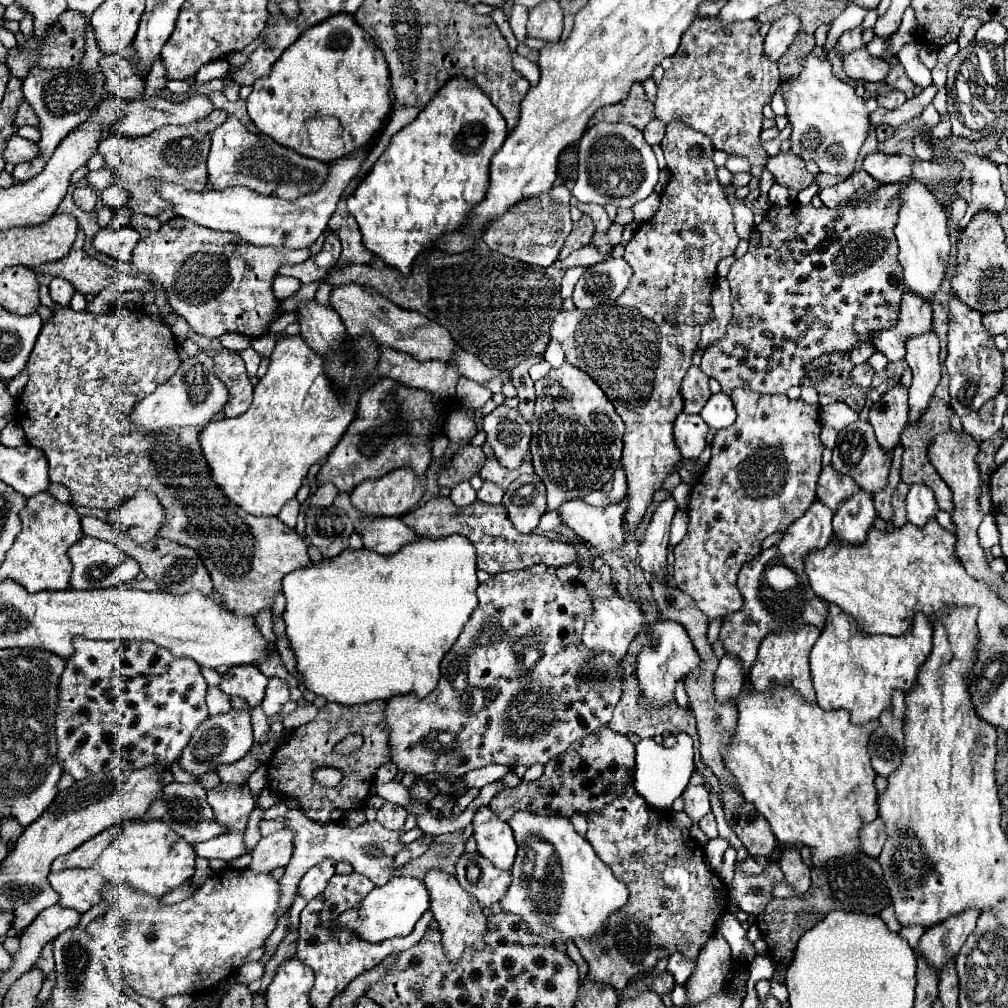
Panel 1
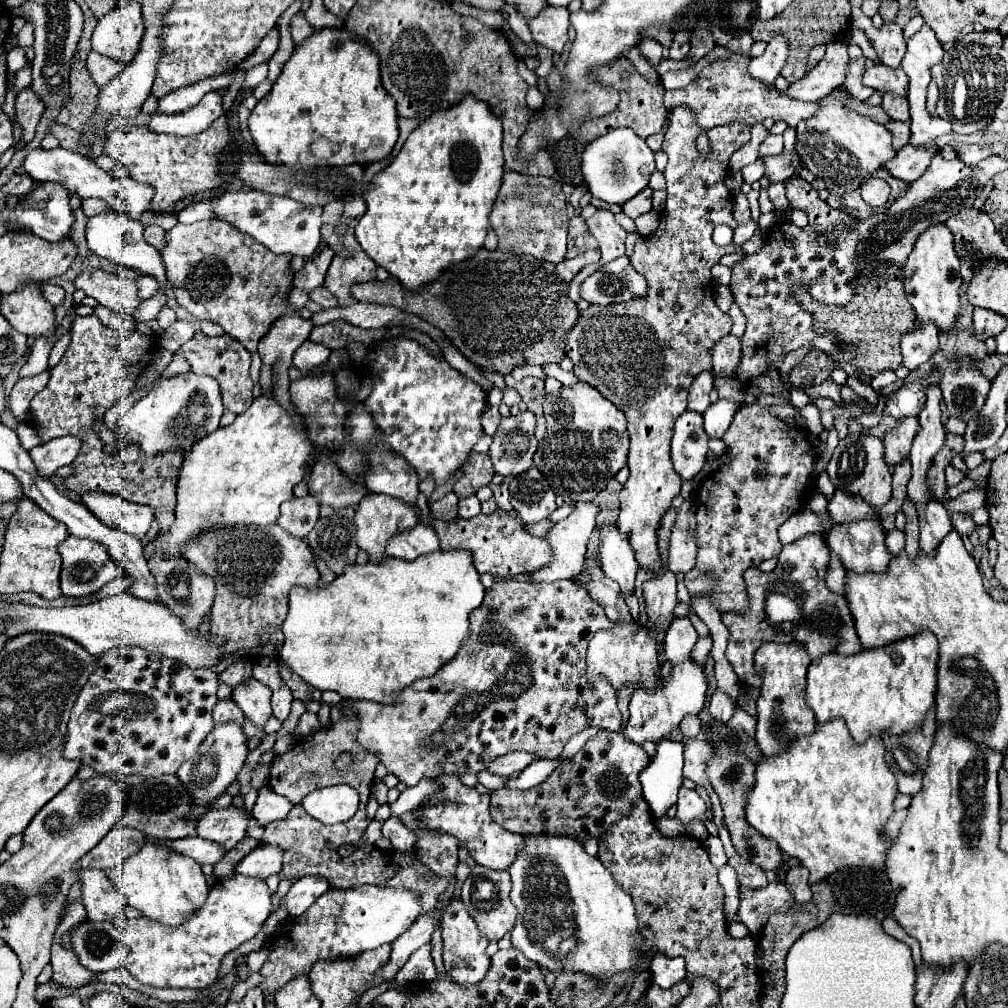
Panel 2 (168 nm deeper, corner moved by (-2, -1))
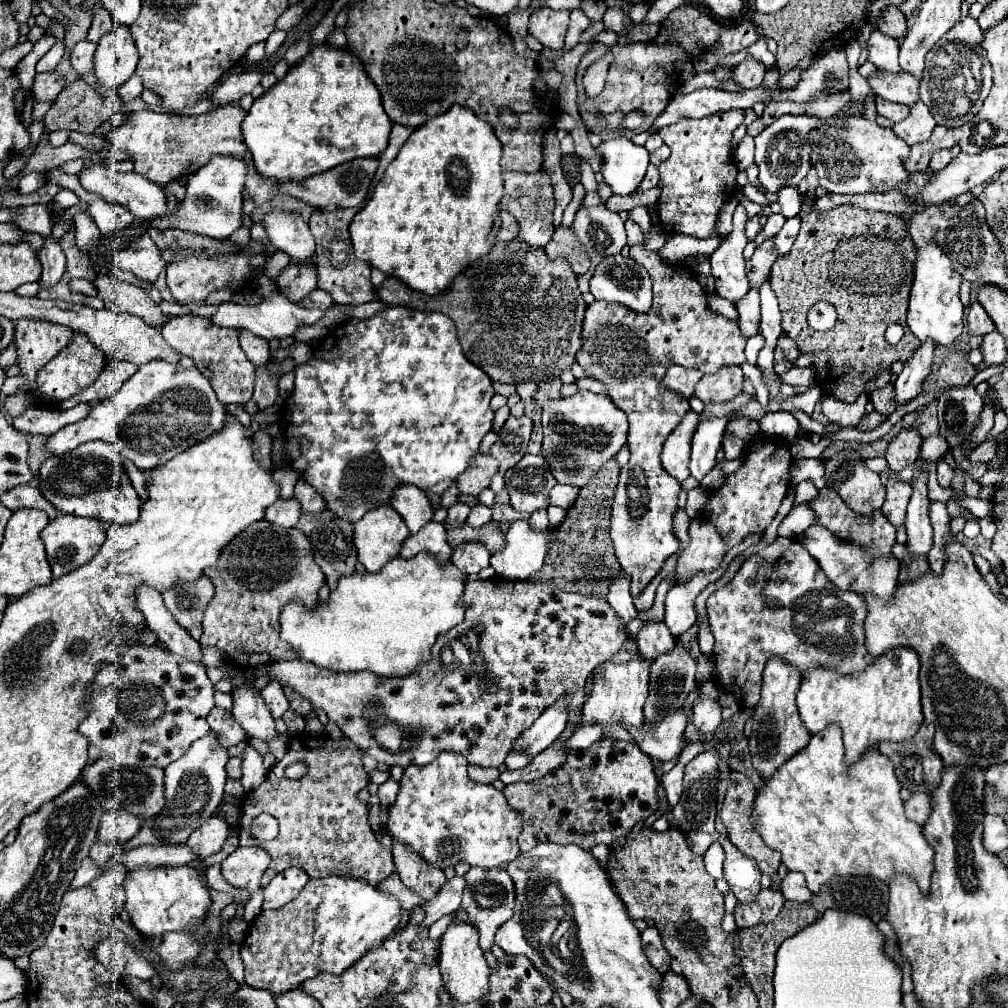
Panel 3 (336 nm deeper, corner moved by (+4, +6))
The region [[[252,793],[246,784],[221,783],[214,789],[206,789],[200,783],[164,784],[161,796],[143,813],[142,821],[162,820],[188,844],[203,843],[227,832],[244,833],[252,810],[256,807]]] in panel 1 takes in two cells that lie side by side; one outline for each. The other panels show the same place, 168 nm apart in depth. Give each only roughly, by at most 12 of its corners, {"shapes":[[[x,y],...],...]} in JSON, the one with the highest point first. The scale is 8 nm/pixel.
{"shapes":[[[200,783],[164,784],[140,819],[191,845],[228,832]],[[246,784],[206,791],[215,822],[244,833],[256,807]]]}

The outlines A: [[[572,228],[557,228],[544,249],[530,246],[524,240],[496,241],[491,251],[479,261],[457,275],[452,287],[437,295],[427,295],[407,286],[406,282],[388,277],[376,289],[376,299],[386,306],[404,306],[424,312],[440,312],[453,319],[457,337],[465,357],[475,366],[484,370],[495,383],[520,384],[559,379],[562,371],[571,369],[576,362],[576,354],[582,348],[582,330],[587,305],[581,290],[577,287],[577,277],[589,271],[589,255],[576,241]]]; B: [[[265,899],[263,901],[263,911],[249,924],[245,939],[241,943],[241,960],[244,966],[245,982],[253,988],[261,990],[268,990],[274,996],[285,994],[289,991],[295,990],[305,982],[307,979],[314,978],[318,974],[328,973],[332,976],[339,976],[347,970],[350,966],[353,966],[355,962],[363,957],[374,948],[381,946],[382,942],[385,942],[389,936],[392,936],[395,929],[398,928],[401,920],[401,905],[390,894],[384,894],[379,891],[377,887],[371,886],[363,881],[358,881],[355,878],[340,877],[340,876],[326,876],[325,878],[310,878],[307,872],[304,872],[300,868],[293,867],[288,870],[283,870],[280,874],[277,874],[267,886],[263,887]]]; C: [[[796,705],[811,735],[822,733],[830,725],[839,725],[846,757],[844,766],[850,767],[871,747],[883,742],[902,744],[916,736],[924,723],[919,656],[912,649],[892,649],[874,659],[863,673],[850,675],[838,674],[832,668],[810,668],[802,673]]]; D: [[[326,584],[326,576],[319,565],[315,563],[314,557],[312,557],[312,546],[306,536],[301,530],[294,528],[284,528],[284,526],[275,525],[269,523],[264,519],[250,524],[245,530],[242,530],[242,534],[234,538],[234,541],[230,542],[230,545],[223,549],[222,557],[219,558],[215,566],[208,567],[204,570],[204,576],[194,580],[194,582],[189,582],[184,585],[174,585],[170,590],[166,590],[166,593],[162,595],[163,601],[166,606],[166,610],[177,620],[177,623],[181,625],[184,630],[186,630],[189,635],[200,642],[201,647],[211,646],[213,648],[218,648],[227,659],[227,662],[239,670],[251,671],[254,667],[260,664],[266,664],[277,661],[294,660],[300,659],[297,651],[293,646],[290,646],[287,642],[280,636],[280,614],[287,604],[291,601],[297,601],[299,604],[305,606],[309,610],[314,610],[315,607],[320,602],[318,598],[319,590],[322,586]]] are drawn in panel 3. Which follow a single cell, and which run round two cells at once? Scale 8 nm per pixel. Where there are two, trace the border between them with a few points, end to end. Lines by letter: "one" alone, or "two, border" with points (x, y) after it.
A: two, border (544, 249), (543, 252), (549, 258), (563, 257), (576, 277)
B: two, border (310, 878), (295, 897), (281, 907), (263, 909)
C: one
D: two, border (204, 576), (212, 583), (214, 591), (203, 612), (201, 620), (202, 632), (198, 640)

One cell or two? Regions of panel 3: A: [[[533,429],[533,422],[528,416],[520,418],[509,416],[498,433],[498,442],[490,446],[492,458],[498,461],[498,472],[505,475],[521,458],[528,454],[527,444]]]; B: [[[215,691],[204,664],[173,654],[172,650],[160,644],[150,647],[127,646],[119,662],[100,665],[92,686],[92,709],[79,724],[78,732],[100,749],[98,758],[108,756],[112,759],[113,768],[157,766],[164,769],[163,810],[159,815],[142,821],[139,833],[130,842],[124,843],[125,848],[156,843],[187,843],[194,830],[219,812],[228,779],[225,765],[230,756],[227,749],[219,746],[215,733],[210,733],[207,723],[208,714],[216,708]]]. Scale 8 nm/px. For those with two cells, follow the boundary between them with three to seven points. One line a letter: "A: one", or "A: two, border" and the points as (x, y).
A: one
B: two, border (210, 733), (197, 739), (180, 756), (163, 768)

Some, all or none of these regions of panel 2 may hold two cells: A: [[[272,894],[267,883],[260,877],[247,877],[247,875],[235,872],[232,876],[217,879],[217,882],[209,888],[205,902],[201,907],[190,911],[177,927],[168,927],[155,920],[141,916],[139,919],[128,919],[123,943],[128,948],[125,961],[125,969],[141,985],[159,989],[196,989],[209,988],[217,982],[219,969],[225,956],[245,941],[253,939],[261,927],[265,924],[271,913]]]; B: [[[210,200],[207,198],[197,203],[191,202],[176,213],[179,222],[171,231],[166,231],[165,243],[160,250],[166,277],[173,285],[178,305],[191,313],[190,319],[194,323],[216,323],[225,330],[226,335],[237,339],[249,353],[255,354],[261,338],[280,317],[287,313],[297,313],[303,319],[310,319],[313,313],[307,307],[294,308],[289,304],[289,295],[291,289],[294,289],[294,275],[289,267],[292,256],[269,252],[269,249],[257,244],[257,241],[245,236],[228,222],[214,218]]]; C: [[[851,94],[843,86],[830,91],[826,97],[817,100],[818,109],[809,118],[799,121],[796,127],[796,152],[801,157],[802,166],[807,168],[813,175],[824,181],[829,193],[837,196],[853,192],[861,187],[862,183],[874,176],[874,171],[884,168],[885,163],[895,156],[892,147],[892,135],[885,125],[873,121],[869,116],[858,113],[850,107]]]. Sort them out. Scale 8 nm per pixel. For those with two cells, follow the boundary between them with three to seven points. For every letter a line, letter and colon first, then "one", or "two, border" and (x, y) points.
A: one
B: two, border (214, 218), (201, 219), (189, 223), (178, 223)
C: one

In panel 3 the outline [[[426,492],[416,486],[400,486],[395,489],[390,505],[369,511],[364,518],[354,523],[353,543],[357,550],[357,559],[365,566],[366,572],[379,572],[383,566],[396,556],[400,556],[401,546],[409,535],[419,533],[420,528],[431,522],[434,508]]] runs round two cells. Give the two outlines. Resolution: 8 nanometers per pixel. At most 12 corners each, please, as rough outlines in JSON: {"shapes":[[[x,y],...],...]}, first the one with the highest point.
{"shapes":[[[416,486],[395,489],[390,505],[410,535],[431,522],[434,508]],[[391,505],[354,523],[366,572],[400,556],[409,535]]]}

